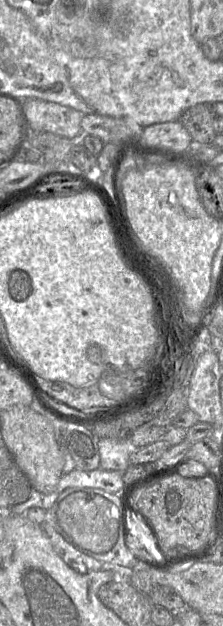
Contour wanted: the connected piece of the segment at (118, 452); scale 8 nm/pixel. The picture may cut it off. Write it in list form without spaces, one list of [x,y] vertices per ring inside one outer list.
[[[100,438],[98,449],[100,454],[100,466],[104,470],[125,471],[129,466],[129,458],[132,453],[141,447],[136,447],[129,438]]]

